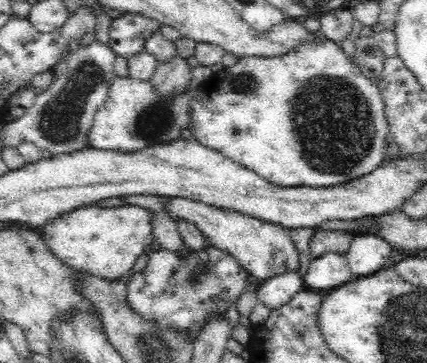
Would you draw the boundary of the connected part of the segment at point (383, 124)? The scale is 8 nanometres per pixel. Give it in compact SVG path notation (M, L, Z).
M320 34L313 43L301 43L295 47L295 51L289 51L287 55L275 58L265 57L243 57L238 58L233 66L225 66L220 72L213 73L209 80L203 81L195 90L194 97L190 99L189 105L189 129L192 139L204 146L231 158L233 161L243 164L243 167L255 171L269 183L283 187L325 187L334 186L351 181L360 175L372 172L381 165L385 158L386 142L388 139L388 120L385 117L385 102L383 101L380 89L370 79L362 74L360 68L353 64L343 54L336 42L323 38Z

